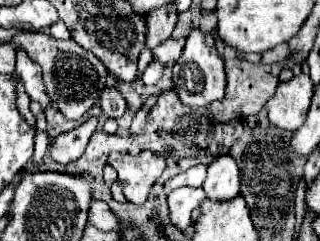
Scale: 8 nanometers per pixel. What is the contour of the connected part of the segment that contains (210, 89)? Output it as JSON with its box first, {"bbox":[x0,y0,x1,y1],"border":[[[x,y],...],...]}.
{"bbox":[172,28,226,106],"border":[[[200,28],[192,30],[190,36],[186,38],[186,46],[182,50],[182,56],[174,64],[172,72],[172,82],[174,88],[180,96],[182,102],[194,104],[194,106],[206,106],[214,100],[224,98],[224,88],[226,88],[226,76],[224,76],[224,60],[218,54],[214,46],[214,38],[208,32],[202,32]]]}

